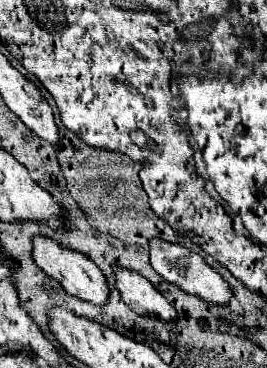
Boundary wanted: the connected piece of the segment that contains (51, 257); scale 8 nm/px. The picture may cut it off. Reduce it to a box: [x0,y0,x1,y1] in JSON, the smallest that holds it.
[33,236,111,306]

